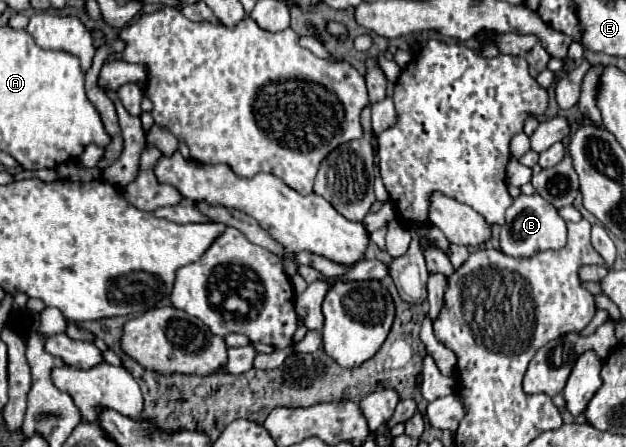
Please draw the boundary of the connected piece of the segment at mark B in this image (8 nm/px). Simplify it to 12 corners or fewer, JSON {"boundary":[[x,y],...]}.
{"boundary":[[538,193],[506,211],[500,247],[530,257],[566,245],[566,221]]}

